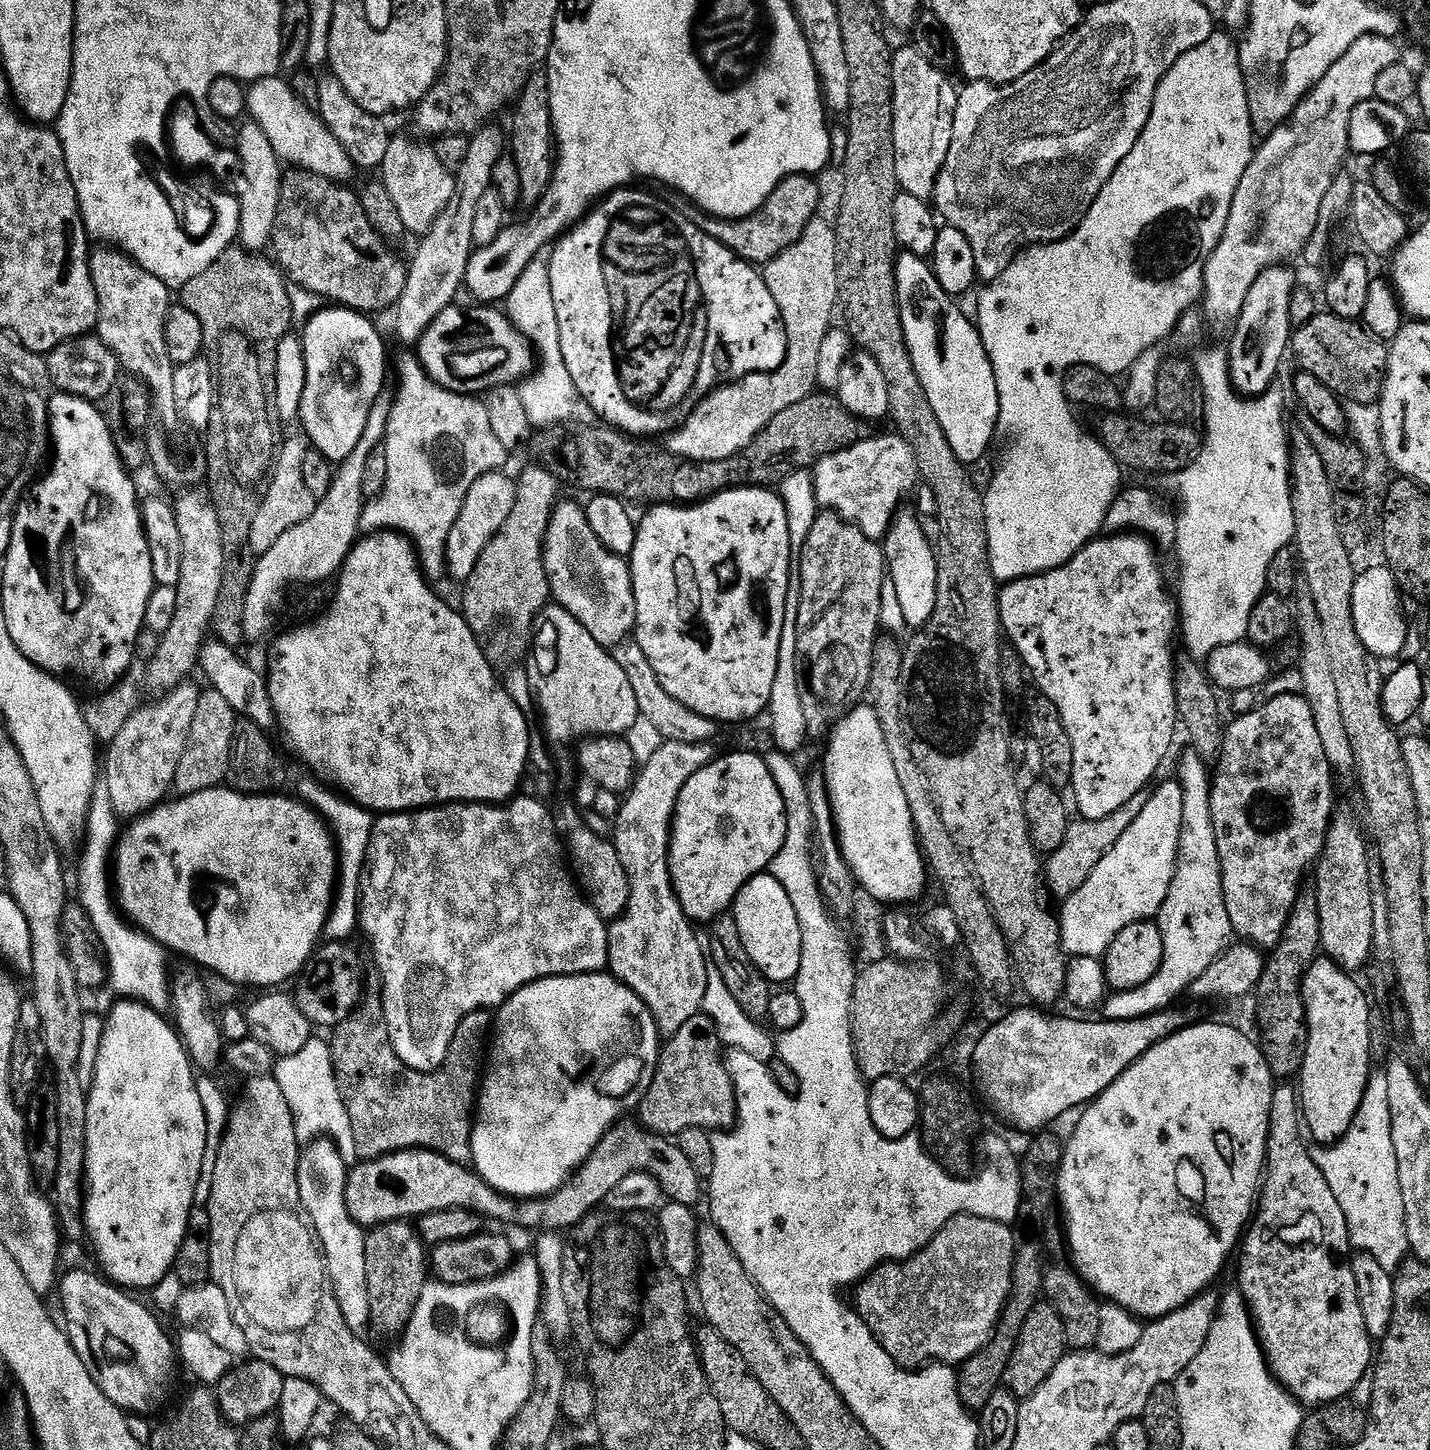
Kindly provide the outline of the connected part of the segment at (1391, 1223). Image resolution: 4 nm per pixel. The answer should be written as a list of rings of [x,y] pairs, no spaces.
[[[1383,1070],[1373,1071],[1366,1094],[1362,1098],[1362,1106],[1352,1119],[1350,1130],[1341,1140],[1327,1146],[1316,1146],[1311,1149],[1314,1162],[1322,1170],[1326,1182],[1330,1182],[1330,1190],[1334,1190],[1334,1198],[1342,1201],[1346,1211],[1348,1237],[1353,1242],[1364,1240],[1384,1240],[1393,1232],[1398,1238],[1406,1237],[1406,1206],[1402,1202],[1402,1186],[1398,1182],[1398,1154],[1394,1150],[1392,1137],[1392,1115],[1390,1114],[1390,1093],[1386,1090],[1386,1074]]]

